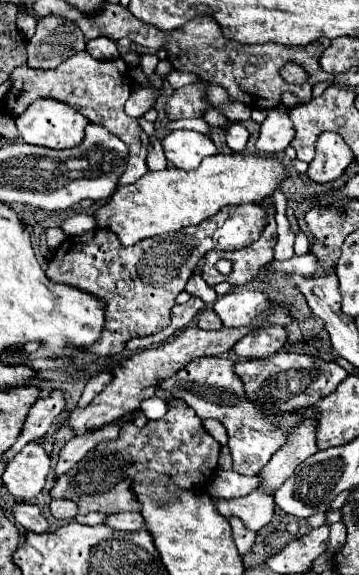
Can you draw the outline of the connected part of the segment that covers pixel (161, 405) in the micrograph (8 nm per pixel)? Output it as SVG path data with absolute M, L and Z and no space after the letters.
M153 396L153 398L147 398L141 402L141 410L149 420L163 418L163 414L167 414L167 406L169 404L165 400L161 400L159 396Z

